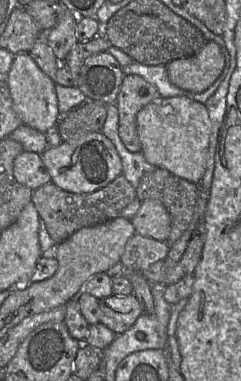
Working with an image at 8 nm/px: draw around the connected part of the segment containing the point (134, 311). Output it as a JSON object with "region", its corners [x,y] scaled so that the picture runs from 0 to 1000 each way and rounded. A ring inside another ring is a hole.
{"region":[[[552,774],[477,777],[411,787],[411,843],[481,879],[527,869],[598,822],[593,806]]]}

